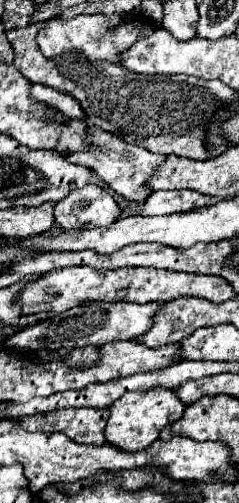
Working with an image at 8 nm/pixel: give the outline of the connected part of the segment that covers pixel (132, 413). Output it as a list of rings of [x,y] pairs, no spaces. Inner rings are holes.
[[[151,388],[145,392],[129,392],[123,394],[115,404],[111,404],[111,416],[107,420],[107,428],[105,428],[105,438],[109,444],[119,446],[121,450],[141,450],[147,448],[149,444],[153,444],[159,438],[159,432],[179,420],[185,412],[185,404],[177,398],[175,390],[167,390],[167,388]]]

